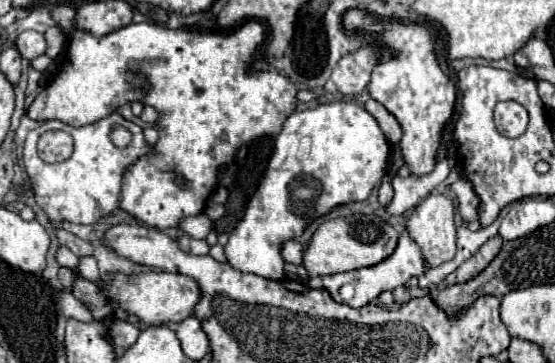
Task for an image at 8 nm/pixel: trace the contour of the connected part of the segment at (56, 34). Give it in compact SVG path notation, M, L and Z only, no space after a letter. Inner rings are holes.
M50 27L50 29L44 33L44 37L46 37L46 41L48 41L46 55L54 59L54 57L60 53L60 49L62 49L66 37L64 37L64 33L60 31L60 27Z

